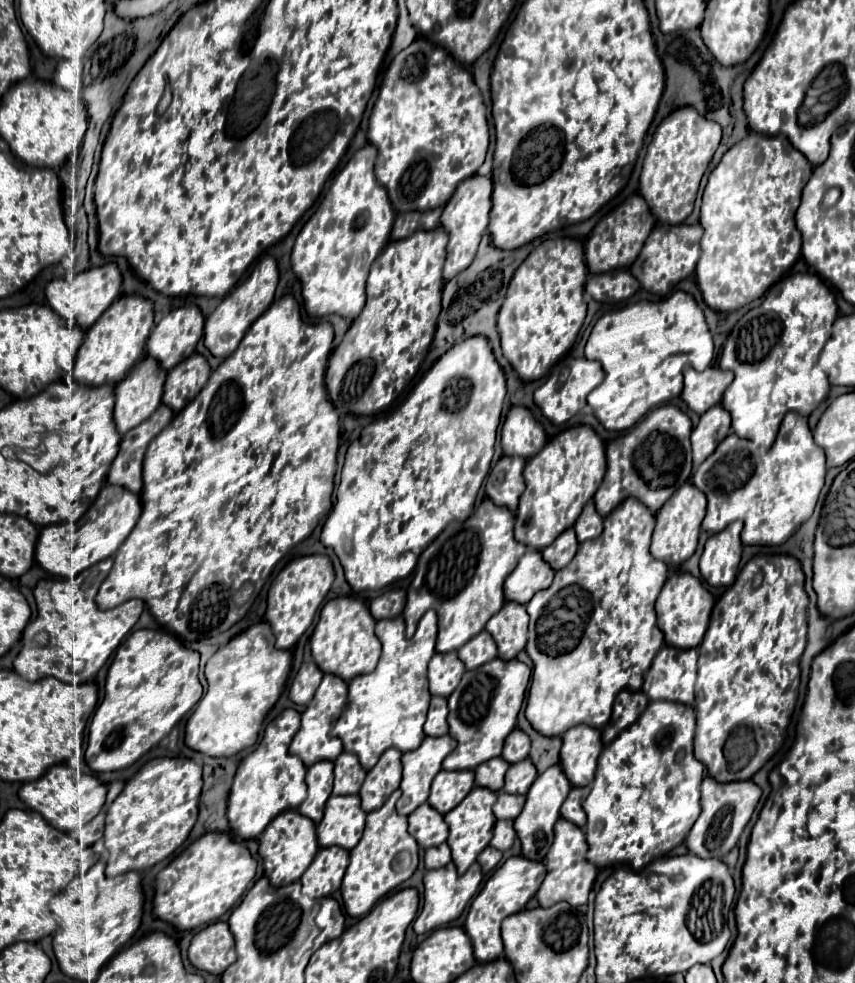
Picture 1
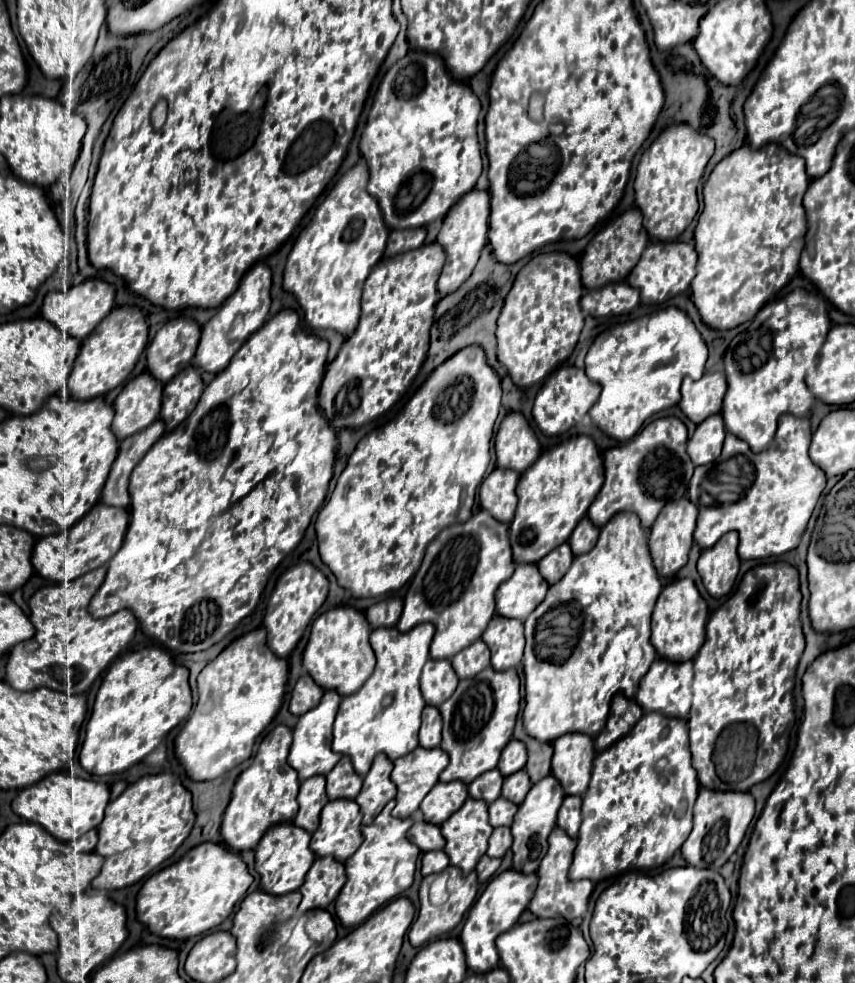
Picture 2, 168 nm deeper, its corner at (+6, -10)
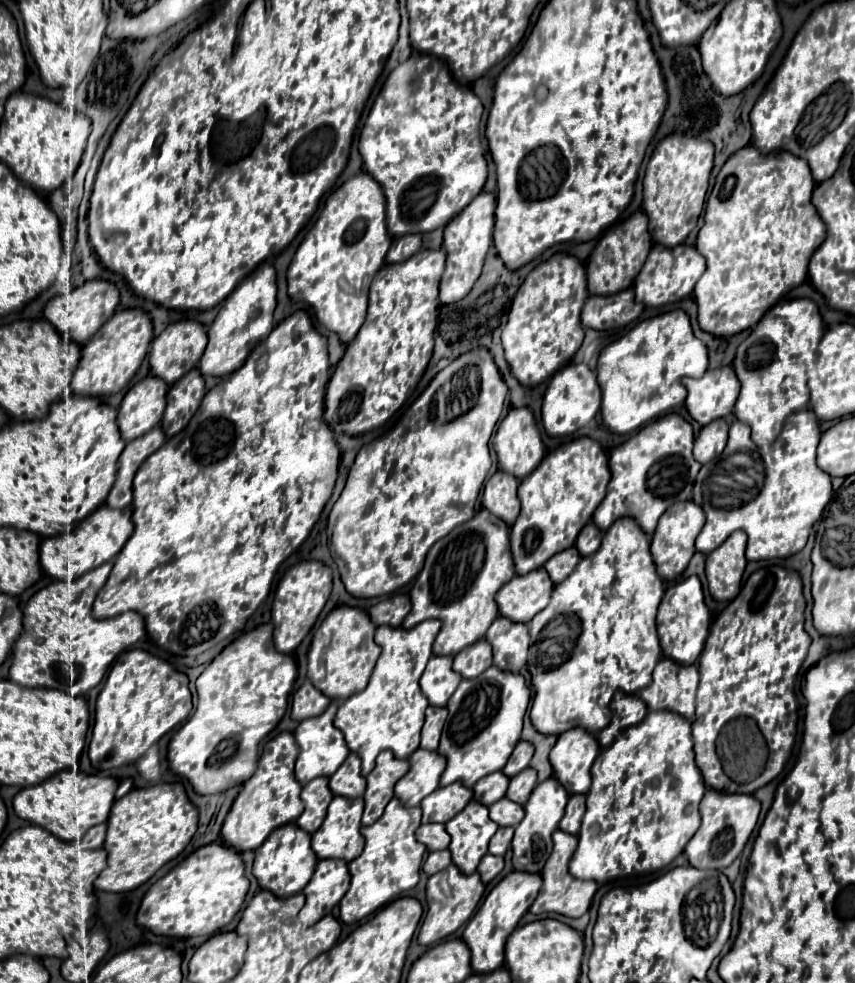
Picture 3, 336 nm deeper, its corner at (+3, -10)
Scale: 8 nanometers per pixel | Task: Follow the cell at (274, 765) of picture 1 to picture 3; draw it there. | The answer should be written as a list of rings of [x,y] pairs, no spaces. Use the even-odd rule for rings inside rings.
[[[284,731],[270,739],[264,749],[262,757],[258,761],[256,773],[242,785],[242,791],[238,793],[230,813],[224,819],[222,825],[222,839],[226,845],[234,847],[236,851],[248,851],[248,849],[258,849],[264,839],[278,827],[286,823],[294,823],[302,811],[304,811],[304,801],[300,799],[302,785],[294,777],[294,761],[298,757],[298,743],[292,733]]]

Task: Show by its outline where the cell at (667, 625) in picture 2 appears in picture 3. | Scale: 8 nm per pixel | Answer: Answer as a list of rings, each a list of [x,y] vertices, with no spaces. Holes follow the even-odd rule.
[[[688,577],[686,581],[680,581],[680,583],[674,583],[672,587],[668,587],[664,593],[664,599],[658,607],[656,621],[658,621],[658,637],[660,637],[660,647],[662,647],[664,657],[670,657],[682,665],[696,663],[698,655],[704,649],[708,629],[710,629],[710,611],[704,603],[700,579]]]

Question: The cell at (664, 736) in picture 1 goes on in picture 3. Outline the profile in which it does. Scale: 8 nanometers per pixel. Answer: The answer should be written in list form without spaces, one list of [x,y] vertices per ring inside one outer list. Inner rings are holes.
[[[650,711],[640,725],[622,731],[610,747],[604,747],[592,765],[592,787],[582,817],[578,847],[570,859],[570,873],[576,879],[606,883],[632,873],[650,873],[668,867],[700,827],[700,799],[704,779],[694,763],[690,721],[672,711]]]

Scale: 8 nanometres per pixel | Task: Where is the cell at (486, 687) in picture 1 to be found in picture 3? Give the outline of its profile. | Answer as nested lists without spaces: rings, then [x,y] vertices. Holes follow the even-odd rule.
[[[490,667],[476,679],[462,679],[446,705],[448,719],[438,753],[444,755],[448,763],[442,773],[440,787],[446,787],[454,781],[460,781],[464,787],[472,787],[488,773],[502,771],[512,749],[520,741],[522,719],[528,703],[530,689],[520,673]]]

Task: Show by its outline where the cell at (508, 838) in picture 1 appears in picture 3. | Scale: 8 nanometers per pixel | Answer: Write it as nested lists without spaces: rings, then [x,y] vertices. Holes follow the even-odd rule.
[[[500,827],[496,831],[496,835],[490,839],[490,853],[492,855],[504,855],[512,843],[512,835],[514,835],[512,827]]]

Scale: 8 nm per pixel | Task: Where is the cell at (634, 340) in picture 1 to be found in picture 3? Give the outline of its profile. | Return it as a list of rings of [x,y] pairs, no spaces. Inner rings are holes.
[[[682,309],[662,313],[658,317],[638,323],[622,339],[610,343],[598,359],[598,383],[602,389],[602,419],[614,433],[630,433],[652,421],[660,413],[682,405],[686,399],[686,389],[680,383],[682,377],[702,377],[708,369],[706,345],[694,337],[690,319]]]

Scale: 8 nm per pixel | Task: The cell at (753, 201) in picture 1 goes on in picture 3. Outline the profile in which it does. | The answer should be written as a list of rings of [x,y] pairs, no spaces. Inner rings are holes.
[[[754,145],[736,151],[720,169],[708,199],[704,227],[698,233],[696,249],[706,257],[706,271],[694,287],[700,329],[716,337],[732,337],[754,327],[776,301],[802,285],[808,275],[808,263],[814,251],[826,239],[826,225],[812,205],[814,179],[806,159],[790,151],[772,151],[762,155]]]

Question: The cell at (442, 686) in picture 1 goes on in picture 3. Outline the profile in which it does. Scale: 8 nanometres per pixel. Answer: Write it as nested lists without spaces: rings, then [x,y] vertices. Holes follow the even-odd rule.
[[[432,655],[422,677],[420,677],[420,687],[422,693],[428,697],[430,705],[440,705],[444,707],[456,687],[460,685],[462,677],[452,669],[452,657],[444,655]]]

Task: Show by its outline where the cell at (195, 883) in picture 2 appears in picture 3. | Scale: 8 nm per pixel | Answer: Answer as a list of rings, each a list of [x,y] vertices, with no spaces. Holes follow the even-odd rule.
[[[210,843],[196,849],[148,889],[138,909],[138,923],[156,935],[210,937],[220,927],[228,925],[242,909],[248,889],[250,881],[244,875],[244,861],[240,853],[232,847]]]

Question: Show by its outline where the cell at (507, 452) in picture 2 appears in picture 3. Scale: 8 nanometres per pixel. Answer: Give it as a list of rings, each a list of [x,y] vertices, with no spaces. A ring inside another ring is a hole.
[[[528,407],[510,409],[510,413],[498,425],[498,431],[492,439],[492,445],[494,445],[494,451],[498,455],[498,467],[502,471],[514,475],[516,479],[524,479],[526,475],[530,475],[544,457],[544,445],[540,439],[540,431],[538,431],[534,415]]]

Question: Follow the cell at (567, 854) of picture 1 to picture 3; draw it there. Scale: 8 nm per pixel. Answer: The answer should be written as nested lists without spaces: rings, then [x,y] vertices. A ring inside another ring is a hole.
[[[556,829],[556,833],[552,837],[554,837],[554,849],[552,849],[550,857],[548,857],[544,869],[542,869],[544,885],[540,889],[540,895],[532,903],[530,911],[534,915],[554,911],[554,913],[560,913],[560,915],[566,915],[566,917],[582,917],[588,911],[590,903],[592,903],[592,897],[598,890],[598,884],[596,881],[580,881],[580,879],[576,879],[568,873],[570,857],[572,857],[572,853],[576,851],[576,845],[578,845],[576,835],[570,835],[570,833],[564,833],[564,831]]]

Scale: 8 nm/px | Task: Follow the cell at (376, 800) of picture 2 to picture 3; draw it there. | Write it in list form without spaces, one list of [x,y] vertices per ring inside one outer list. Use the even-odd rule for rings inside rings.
[[[382,751],[378,755],[376,767],[366,777],[368,787],[364,793],[366,809],[364,809],[362,825],[372,825],[374,821],[378,821],[382,817],[386,805],[394,797],[396,781],[402,779],[408,773],[408,769],[410,769],[408,759],[398,759],[398,757],[394,757],[392,751]]]

